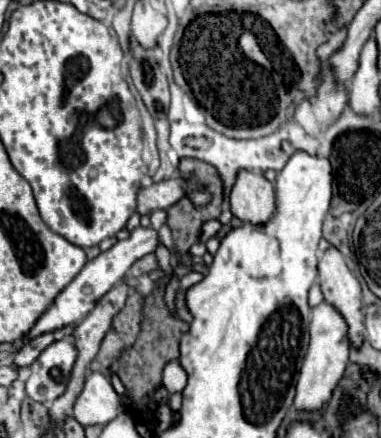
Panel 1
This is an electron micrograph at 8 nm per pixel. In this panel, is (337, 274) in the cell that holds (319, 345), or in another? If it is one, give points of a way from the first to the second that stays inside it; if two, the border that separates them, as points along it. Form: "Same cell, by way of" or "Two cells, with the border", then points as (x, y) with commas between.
Two cells, with the border (324, 300), (334, 305), (344, 316), (349, 327), (351, 346)

